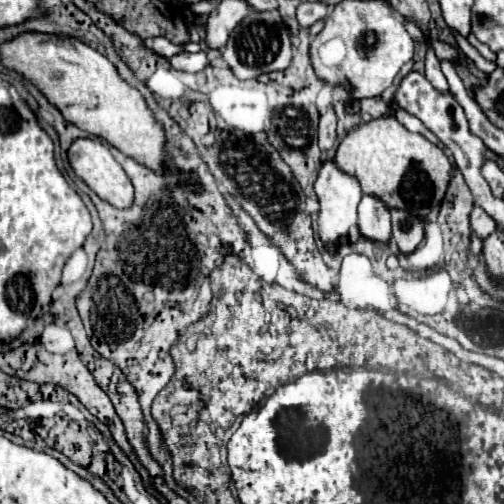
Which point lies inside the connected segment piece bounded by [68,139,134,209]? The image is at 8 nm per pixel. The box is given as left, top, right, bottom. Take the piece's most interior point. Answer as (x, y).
(92, 162)

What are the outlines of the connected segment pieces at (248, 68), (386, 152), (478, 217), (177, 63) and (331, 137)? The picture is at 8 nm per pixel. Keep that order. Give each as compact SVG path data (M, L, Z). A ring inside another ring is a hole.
M250 11L230 33L222 57L238 79L252 79L262 73L282 71L292 61L290 29L280 19L278 11Z
M378 117L354 127L336 151L336 165L354 175L362 191L380 197L388 207L408 209L424 221L434 221L450 183L452 165L446 153L420 133L410 133L394 117Z
M474 207L474 209L472 209L470 227L472 227L472 231L474 231L478 237L482 237L482 239L486 239L486 237L496 229L494 219L492 219L482 207Z
M206 51L200 53L180 53L168 59L170 65L178 71L186 71L186 73L198 73L208 65L208 55Z
M330 105L326 113L320 117L318 145L322 151L328 151L334 143L336 143L336 113L334 113L334 107Z

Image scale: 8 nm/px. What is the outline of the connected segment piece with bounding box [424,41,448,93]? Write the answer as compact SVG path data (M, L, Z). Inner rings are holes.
M428 41L428 45L426 45L426 59L424 59L424 65L426 65L424 75L428 77L428 81L430 81L438 91L446 93L446 91L448 91L448 83L446 83L446 77L442 75L442 71L440 71L440 61L438 61L438 57L436 57L436 53L434 53L432 45L430 45L430 41Z

